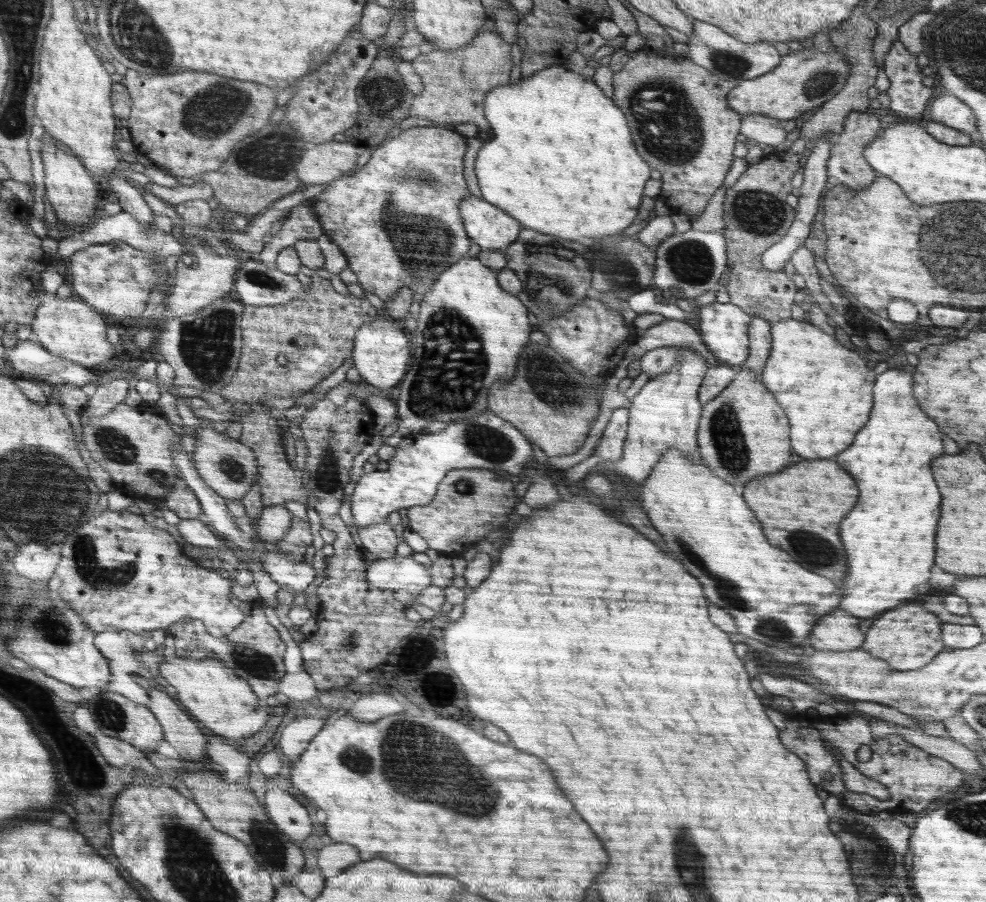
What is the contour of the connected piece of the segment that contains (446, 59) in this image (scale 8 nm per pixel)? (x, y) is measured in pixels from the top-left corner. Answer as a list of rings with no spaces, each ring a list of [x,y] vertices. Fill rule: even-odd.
[[[493,27],[485,29],[464,48],[443,50],[436,48],[428,54],[420,54],[410,62],[414,71],[424,80],[422,95],[412,98],[409,116],[431,121],[434,126],[454,130],[458,124],[470,123],[484,129],[490,126],[486,118],[484,100],[492,90],[508,85],[512,72],[510,43]]]

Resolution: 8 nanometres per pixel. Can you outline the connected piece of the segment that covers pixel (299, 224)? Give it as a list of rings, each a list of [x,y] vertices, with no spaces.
[[[306,200],[290,210],[283,227],[259,252],[258,256],[262,264],[274,268],[276,257],[283,248],[293,246],[299,240],[315,240],[323,235],[321,224],[313,213],[313,208],[312,200]]]

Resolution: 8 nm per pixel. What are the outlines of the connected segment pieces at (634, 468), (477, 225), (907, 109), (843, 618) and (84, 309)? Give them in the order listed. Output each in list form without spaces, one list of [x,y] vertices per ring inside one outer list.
[[[680,346],[679,358],[668,372],[649,381],[631,400],[627,437],[623,455],[618,461],[600,461],[606,470],[615,470],[630,477],[640,486],[650,476],[656,463],[669,448],[677,448],[684,456],[698,453],[696,433],[703,405],[699,401],[699,388],[704,375],[713,362],[704,359],[699,352]]]
[[[470,197],[464,199],[460,212],[463,213],[464,224],[467,225],[468,236],[473,242],[480,246],[481,250],[505,250],[516,242],[522,225],[510,213],[504,212],[502,208],[492,205],[484,198]]]
[[[899,40],[893,42],[888,55],[884,57],[883,70],[890,81],[886,94],[890,96],[890,110],[899,118],[898,122],[918,121],[932,98],[932,89],[922,84],[924,75],[916,63],[916,58]]]
[[[836,610],[811,628],[808,648],[822,650],[824,652],[850,651],[860,648],[864,642],[864,632],[860,632],[860,618]]]
[[[52,295],[48,301],[44,301],[37,308],[31,326],[40,345],[55,353],[56,356],[82,364],[86,368],[100,366],[108,360],[116,361],[116,348],[106,338],[106,324],[102,316],[98,314],[98,311],[92,310],[92,305],[88,306],[76,296],[62,299]]]

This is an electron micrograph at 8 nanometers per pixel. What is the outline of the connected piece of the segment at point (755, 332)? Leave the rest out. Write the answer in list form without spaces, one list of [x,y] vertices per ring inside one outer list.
[[[755,314],[752,315],[748,327],[749,355],[740,366],[735,367],[736,371],[745,368],[749,372],[762,374],[772,346],[771,325],[769,321],[755,316]]]

